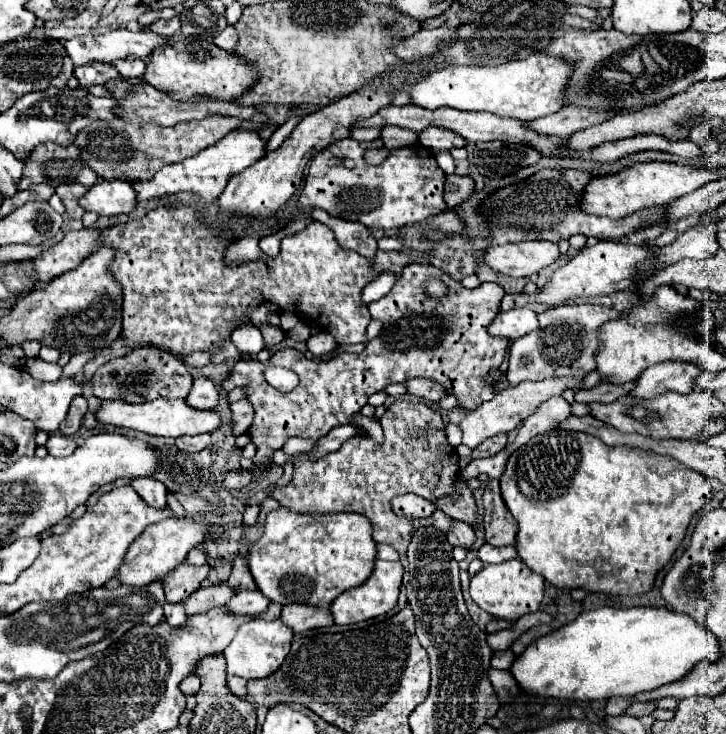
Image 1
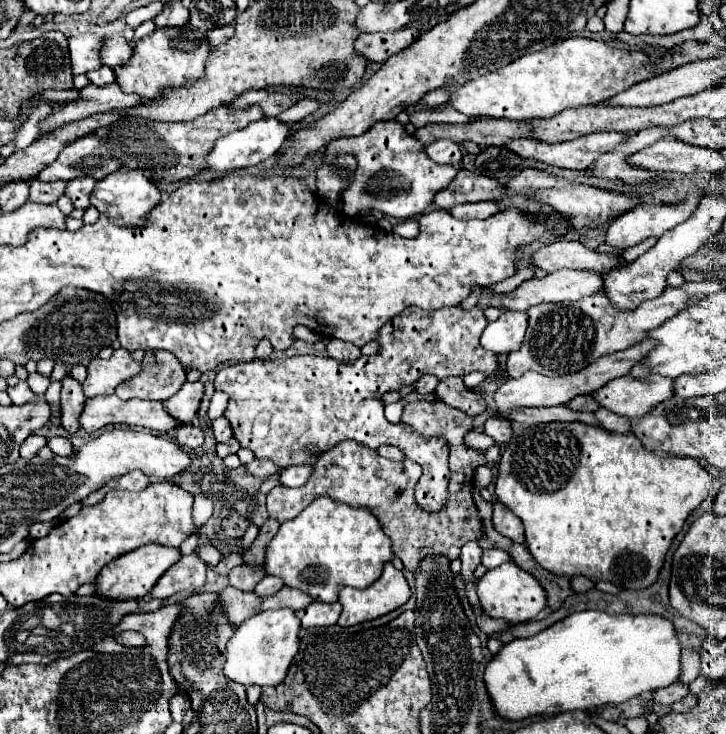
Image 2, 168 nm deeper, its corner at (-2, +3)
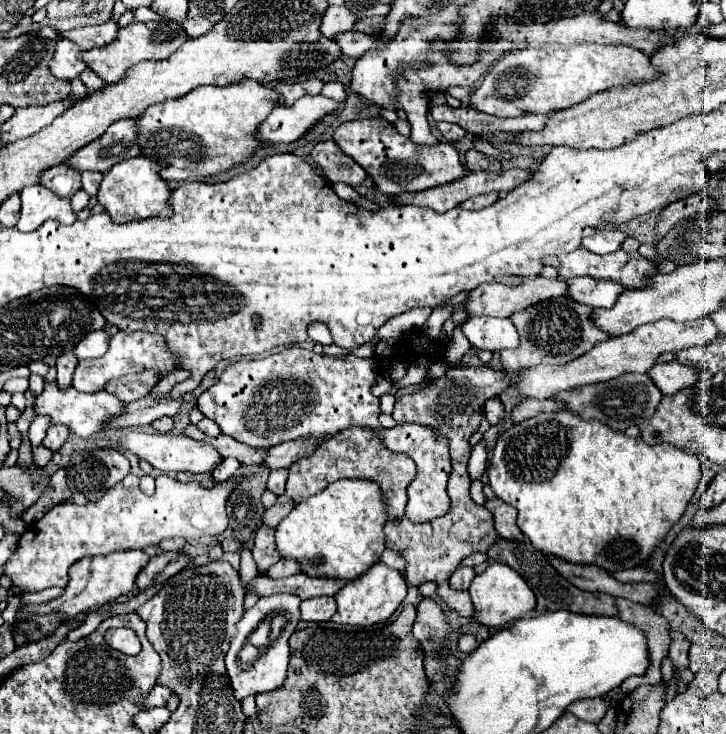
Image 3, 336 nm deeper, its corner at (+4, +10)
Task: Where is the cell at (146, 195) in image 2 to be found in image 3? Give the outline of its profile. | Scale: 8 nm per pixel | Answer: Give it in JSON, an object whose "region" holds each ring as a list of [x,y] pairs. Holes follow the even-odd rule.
{"region":[[[145,156],[123,160],[105,174],[105,178],[99,186],[97,200],[101,206],[105,206],[107,214],[113,218],[113,222],[119,222],[119,224],[131,222],[131,220],[143,220],[143,218],[151,218],[151,216],[167,218],[169,214],[173,214],[173,208],[169,204],[171,188],[159,176],[159,172],[161,172],[161,162],[157,162],[157,160],[151,160]]]}

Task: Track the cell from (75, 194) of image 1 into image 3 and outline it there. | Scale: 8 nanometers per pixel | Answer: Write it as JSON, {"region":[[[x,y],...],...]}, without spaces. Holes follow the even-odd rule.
{"region":[[[83,172],[83,190],[89,194],[89,196],[95,196],[97,190],[99,190],[99,184],[101,184],[101,178],[103,174],[101,172]]]}

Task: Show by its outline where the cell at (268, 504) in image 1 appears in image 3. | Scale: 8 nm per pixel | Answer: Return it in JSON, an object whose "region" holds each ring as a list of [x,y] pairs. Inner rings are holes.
{"region":[[[281,494],[281,496],[277,498],[277,502],[275,502],[271,508],[265,510],[265,514],[263,514],[263,524],[275,528],[293,508],[295,508],[295,502],[293,502],[291,498],[287,498],[287,496]]]}

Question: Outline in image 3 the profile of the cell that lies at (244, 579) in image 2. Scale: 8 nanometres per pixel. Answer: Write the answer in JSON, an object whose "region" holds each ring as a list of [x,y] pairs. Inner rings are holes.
{"region":[[[263,524],[257,530],[253,558],[257,562],[259,572],[267,572],[269,566],[273,566],[277,560],[281,560],[281,554],[277,554],[277,548],[275,548],[275,528],[269,528]]]}

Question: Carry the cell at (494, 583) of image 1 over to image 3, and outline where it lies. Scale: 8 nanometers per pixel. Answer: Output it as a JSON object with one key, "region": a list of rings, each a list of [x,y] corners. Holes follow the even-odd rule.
{"region":[[[491,562],[483,574],[477,574],[469,586],[469,594],[473,600],[473,618],[489,628],[501,628],[509,622],[515,622],[535,608],[535,594],[527,586],[527,582],[509,566],[501,562]]]}

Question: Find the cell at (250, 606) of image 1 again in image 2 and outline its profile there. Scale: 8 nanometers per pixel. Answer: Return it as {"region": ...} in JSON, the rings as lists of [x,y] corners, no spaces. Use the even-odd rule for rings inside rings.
{"region":[[[263,577],[263,581],[259,581],[259,585],[255,585],[255,595],[259,597],[271,597],[275,595],[279,589],[283,587],[283,581],[279,577]]]}

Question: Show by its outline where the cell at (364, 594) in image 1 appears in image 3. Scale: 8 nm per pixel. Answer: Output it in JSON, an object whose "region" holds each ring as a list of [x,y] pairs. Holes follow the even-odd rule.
{"region":[[[377,562],[367,570],[365,576],[351,580],[345,588],[341,588],[337,592],[335,602],[339,608],[331,620],[339,622],[339,624],[351,624],[351,626],[379,624],[379,622],[385,622],[397,610],[397,606],[405,600],[405,596],[407,596],[405,578],[397,570],[385,566],[383,562]]]}

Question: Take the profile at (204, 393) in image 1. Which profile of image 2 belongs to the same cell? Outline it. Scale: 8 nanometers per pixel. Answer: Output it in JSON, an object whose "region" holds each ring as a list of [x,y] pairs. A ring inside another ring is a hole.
{"region":[[[201,381],[185,383],[179,393],[175,393],[171,399],[165,401],[169,415],[173,415],[177,421],[191,423],[191,419],[197,415],[201,399],[205,393],[205,385]]]}

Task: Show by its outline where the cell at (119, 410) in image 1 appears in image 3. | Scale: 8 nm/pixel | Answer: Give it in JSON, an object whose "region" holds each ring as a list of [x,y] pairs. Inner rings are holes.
{"region":[[[45,380],[43,392],[35,398],[35,414],[49,416],[51,424],[65,424],[71,432],[75,432],[77,436],[83,436],[83,438],[101,430],[105,420],[121,414],[121,410],[123,410],[123,402],[119,402],[113,394],[107,394],[105,390],[95,392],[95,394],[77,392],[73,386],[69,386],[69,390],[61,390],[55,380],[53,382]]]}

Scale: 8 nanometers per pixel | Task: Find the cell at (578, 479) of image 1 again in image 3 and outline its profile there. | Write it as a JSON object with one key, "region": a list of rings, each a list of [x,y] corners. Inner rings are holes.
{"region":[[[561,410],[561,412],[551,412],[551,414],[539,414],[535,418],[523,420],[521,424],[515,424],[509,430],[505,430],[497,438],[497,444],[493,448],[493,458],[491,458],[487,476],[489,476],[489,484],[491,484],[493,492],[497,494],[497,498],[501,498],[503,502],[507,502],[519,510],[517,526],[521,528],[521,532],[531,540],[531,544],[537,550],[541,550],[543,554],[553,554],[553,556],[563,558],[573,564],[595,564],[595,566],[601,566],[609,572],[617,572],[623,568],[643,566],[651,558],[655,546],[659,542],[663,542],[663,538],[667,536],[671,526],[683,516],[687,504],[691,502],[697,482],[701,478],[701,468],[699,468],[699,458],[691,452],[677,450],[675,446],[665,446],[665,444],[649,446],[641,438],[629,438],[621,432],[611,430],[609,426],[605,426],[597,420],[581,420],[577,414]]]}

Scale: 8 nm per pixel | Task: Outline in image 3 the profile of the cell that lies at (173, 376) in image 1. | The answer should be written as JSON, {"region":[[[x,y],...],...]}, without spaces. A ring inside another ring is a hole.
{"region":[[[145,370],[145,372],[139,372],[139,374],[129,374],[129,376],[109,380],[103,386],[103,390],[117,396],[121,402],[133,402],[133,400],[147,396],[153,390],[155,384],[157,384],[155,374]]]}

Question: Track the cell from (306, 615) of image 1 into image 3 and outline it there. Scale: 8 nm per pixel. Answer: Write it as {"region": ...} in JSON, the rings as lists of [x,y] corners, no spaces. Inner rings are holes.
{"region":[[[319,596],[301,602],[301,620],[305,622],[327,622],[335,614],[337,604],[331,596]]]}

